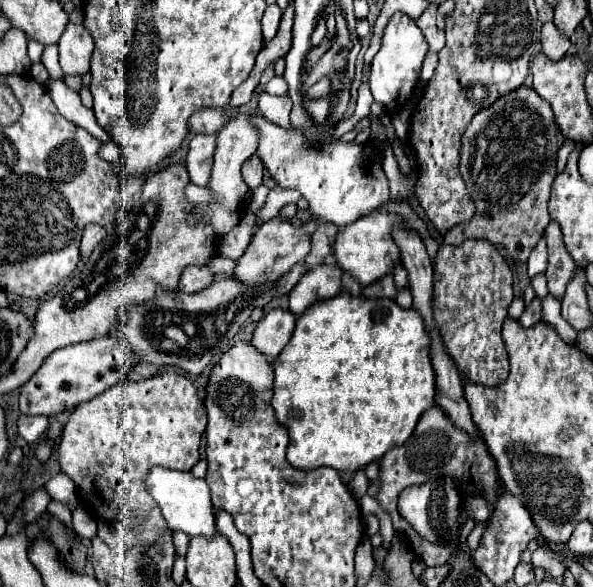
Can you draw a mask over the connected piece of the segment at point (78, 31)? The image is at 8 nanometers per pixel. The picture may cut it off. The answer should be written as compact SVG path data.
M69 23L59 39L59 63L65 73L85 75L93 53L93 37L81 23Z

